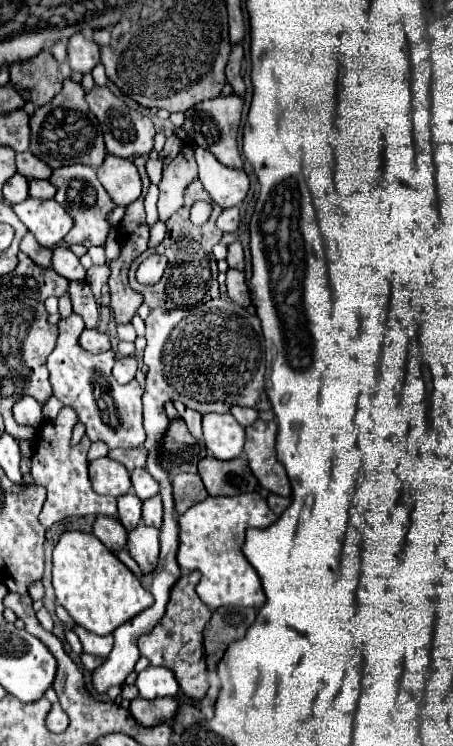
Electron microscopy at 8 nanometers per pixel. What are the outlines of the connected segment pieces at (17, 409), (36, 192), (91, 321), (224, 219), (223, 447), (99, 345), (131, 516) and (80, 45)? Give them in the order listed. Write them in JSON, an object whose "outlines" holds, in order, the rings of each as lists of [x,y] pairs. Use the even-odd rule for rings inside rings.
{"outlines":[[[[22,397],[14,405],[14,421],[18,425],[36,427],[42,421],[42,405],[38,401],[34,401],[32,397]]],[[[40,179],[30,181],[30,197],[32,199],[52,199],[54,193],[56,193],[56,189],[50,181],[40,181]]],[[[70,281],[70,299],[74,305],[74,313],[78,313],[84,319],[86,327],[98,325],[98,303],[90,291],[90,285],[86,281]]],[[[232,207],[232,209],[224,209],[222,211],[222,215],[218,217],[216,225],[224,233],[234,233],[236,227],[238,227],[238,221],[240,221],[240,211],[238,211],[238,207]]],[[[208,413],[202,419],[204,425],[204,443],[206,449],[222,459],[222,461],[230,461],[242,455],[244,451],[244,427],[238,425],[238,421],[230,415],[218,415],[218,413]]],[[[84,329],[80,339],[78,339],[80,347],[90,351],[90,353],[102,353],[102,351],[110,351],[110,339],[106,333],[98,331],[98,329]]],[[[134,493],[118,497],[118,519],[128,531],[132,531],[140,523],[140,517],[142,517],[142,501]]],[[[74,33],[68,41],[68,61],[72,71],[86,75],[100,63],[100,47],[84,33]]]]}

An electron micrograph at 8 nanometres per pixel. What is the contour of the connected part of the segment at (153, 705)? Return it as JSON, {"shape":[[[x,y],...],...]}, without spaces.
{"shape":[[[138,697],[130,703],[130,713],[142,727],[154,727],[166,723],[176,715],[176,711],[178,711],[178,701],[174,697],[162,697],[156,701]]]}

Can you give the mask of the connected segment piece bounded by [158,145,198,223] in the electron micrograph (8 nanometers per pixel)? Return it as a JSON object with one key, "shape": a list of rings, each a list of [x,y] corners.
{"shape":[[[184,145],[184,149],[172,159],[170,165],[162,169],[162,181],[158,185],[160,199],[158,199],[158,213],[160,219],[166,223],[184,203],[184,191],[190,181],[198,177],[196,161],[194,161],[194,147]]]}

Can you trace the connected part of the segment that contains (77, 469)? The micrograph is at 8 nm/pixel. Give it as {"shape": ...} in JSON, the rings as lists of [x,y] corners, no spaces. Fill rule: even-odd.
{"shape":[[[64,407],[60,415],[50,421],[46,427],[40,429],[40,435],[36,437],[36,451],[32,455],[32,477],[36,483],[46,487],[48,497],[40,513],[40,523],[50,529],[54,523],[66,519],[66,517],[86,517],[86,515],[110,515],[116,517],[116,499],[104,497],[94,493],[92,483],[88,479],[88,459],[86,453],[92,445],[92,441],[84,435],[78,445],[70,445],[72,429],[78,423],[78,415],[74,409]]]}

